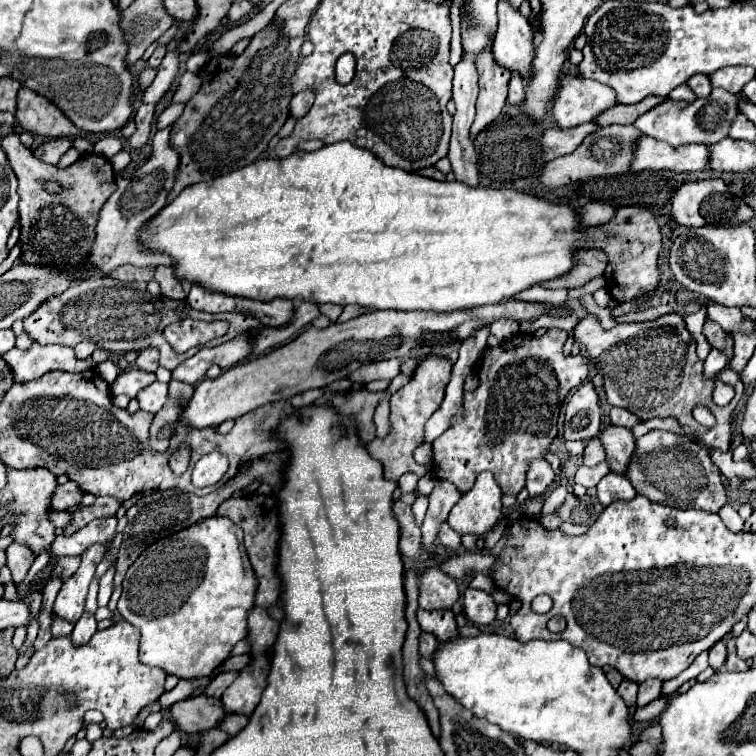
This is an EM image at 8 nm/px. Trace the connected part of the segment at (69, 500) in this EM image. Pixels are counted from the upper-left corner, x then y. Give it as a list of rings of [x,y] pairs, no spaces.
[[[66,482],[64,486],[56,488],[56,494],[52,498],[52,510],[68,510],[80,504],[84,496],[84,490],[76,482]]]

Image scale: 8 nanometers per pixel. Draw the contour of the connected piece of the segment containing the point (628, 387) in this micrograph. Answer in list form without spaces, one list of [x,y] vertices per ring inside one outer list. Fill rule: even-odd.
[[[666,314],[650,322],[618,324],[612,330],[602,330],[598,318],[586,316],[578,322],[572,336],[578,346],[586,348],[586,354],[596,364],[598,374],[602,374],[608,404],[630,410],[642,422],[650,418],[676,418],[680,426],[692,428],[696,432],[696,440],[704,444],[708,450],[730,450],[730,418],[738,406],[738,400],[742,398],[744,386],[740,378],[736,378],[736,372],[726,370],[726,384],[730,384],[736,390],[736,396],[728,406],[714,404],[714,382],[706,378],[702,372],[702,362],[696,356],[696,342],[688,334],[682,316]],[[698,404],[706,406],[714,414],[716,424],[712,428],[690,426],[690,414]]]

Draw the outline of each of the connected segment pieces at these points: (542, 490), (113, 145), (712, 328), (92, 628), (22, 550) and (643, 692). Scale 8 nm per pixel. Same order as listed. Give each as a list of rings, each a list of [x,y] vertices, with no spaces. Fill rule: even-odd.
[[[546,460],[532,462],[528,470],[528,478],[526,478],[526,488],[530,492],[530,498],[544,498],[550,492],[554,478],[556,474]]]
[[[104,136],[94,144],[94,152],[102,154],[106,158],[112,158],[116,152],[122,150],[122,140],[114,138],[114,136]]]
[[[706,320],[704,334],[706,334],[706,338],[708,338],[708,342],[712,346],[722,348],[722,350],[728,350],[728,358],[732,358],[732,338],[720,326],[716,326],[712,320]]]
[[[82,614],[82,618],[74,624],[70,640],[74,646],[82,646],[92,638],[94,632],[96,632],[96,618],[92,614]]]
[[[10,544],[6,548],[6,566],[10,568],[12,572],[12,580],[18,584],[24,580],[28,568],[32,566],[34,562],[34,556],[32,552],[26,548],[26,546],[20,546],[20,544]]]
[[[648,680],[648,682],[642,682],[640,688],[638,688],[638,700],[636,704],[638,706],[646,706],[648,702],[656,700],[660,696],[660,690],[662,690],[662,682],[660,680]]]

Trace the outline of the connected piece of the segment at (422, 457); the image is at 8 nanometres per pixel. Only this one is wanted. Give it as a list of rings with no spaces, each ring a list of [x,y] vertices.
[[[423,443],[413,452],[413,456],[417,463],[431,465],[433,462],[433,451],[431,444]]]

